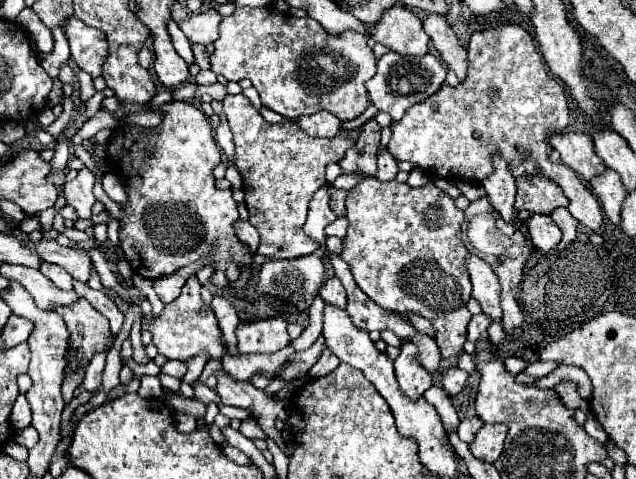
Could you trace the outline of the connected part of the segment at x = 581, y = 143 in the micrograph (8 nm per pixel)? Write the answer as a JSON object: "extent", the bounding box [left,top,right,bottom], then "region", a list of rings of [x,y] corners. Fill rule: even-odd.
{"extent":[549,131,605,181],"region":[[[565,131],[565,133],[551,135],[549,143],[555,151],[559,151],[561,161],[573,171],[577,171],[577,175],[583,177],[585,181],[591,181],[593,175],[605,171],[605,163],[593,151],[591,135]]]}

